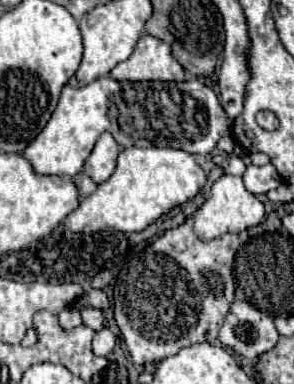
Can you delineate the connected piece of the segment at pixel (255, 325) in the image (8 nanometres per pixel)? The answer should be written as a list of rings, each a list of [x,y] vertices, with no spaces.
[[[246,301],[232,303],[220,329],[220,343],[246,359],[256,359],[270,351],[278,337],[272,317]]]

